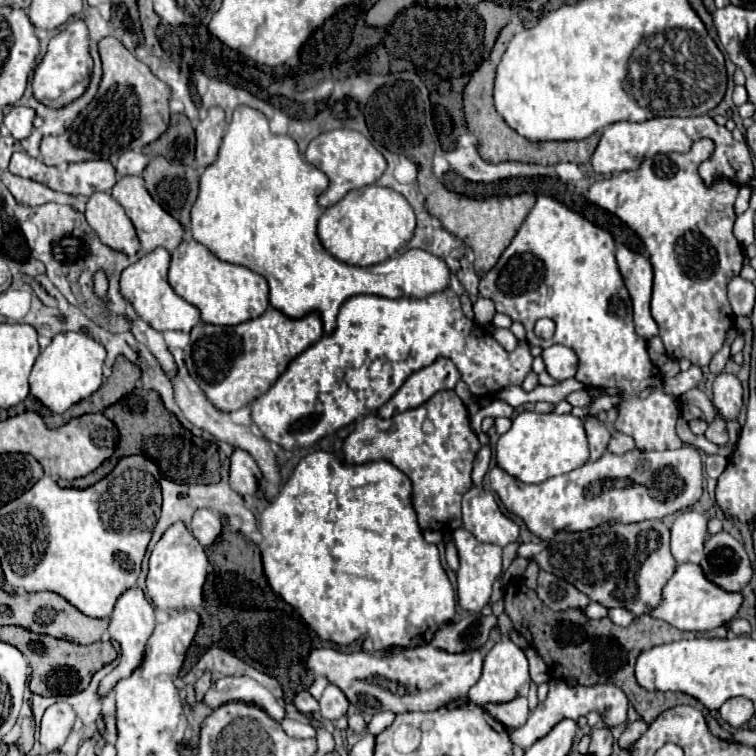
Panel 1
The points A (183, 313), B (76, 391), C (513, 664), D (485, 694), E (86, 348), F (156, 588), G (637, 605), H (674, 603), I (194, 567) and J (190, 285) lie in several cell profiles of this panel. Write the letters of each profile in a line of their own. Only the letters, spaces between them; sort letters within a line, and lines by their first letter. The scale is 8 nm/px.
A
B E
C D
F I
G
H
J

